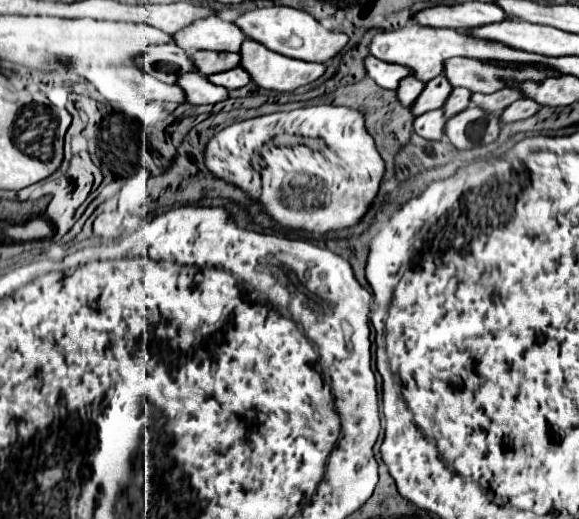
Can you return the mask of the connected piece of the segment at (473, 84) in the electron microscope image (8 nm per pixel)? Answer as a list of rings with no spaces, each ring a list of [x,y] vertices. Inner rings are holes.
[[[453,57],[443,63],[443,75],[453,87],[465,87],[469,91],[479,91],[479,93],[493,93],[499,91],[507,85],[509,79],[533,79],[541,81],[545,79],[537,71],[531,71],[531,67],[525,67],[521,71],[515,69],[499,69],[489,65],[487,61],[479,59],[465,59],[465,57]]]

